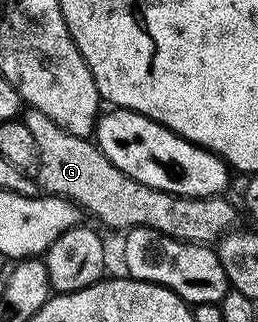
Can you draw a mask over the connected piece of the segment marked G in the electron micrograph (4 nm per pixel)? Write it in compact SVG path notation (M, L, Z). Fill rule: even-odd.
M30 107L24 108L21 119L25 127L29 127L29 132L33 135L33 140L37 142L37 155L39 156L39 175L38 183L40 190L44 194L52 197L63 197L67 201L79 206L84 214L96 217L103 225L108 225L111 229L156 229L156 234L162 235L167 239L177 241L193 241L196 243L215 243L224 233L232 228L235 221L235 209L226 200L226 196L218 197L178 197L176 193L166 193L157 191L145 183L137 183L125 171L113 167L109 159L99 150L94 140L69 135L49 115L41 115L41 111Z

